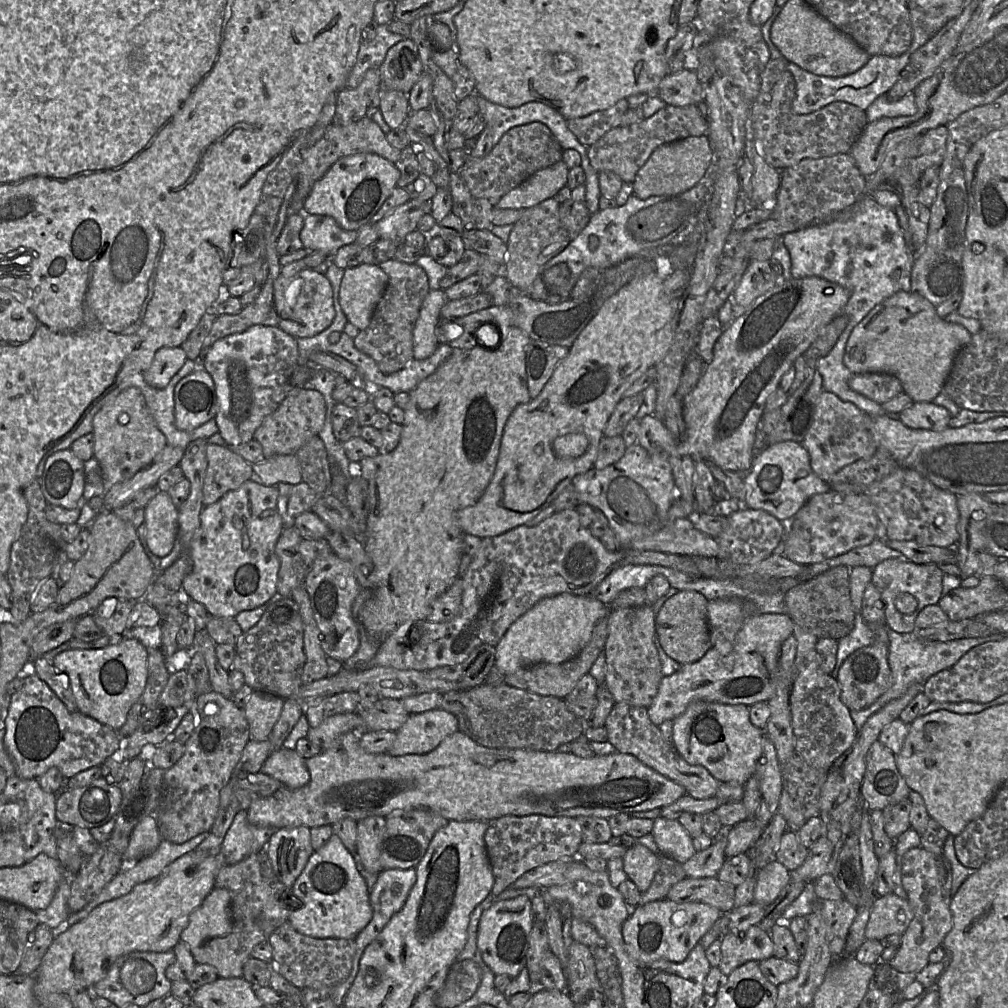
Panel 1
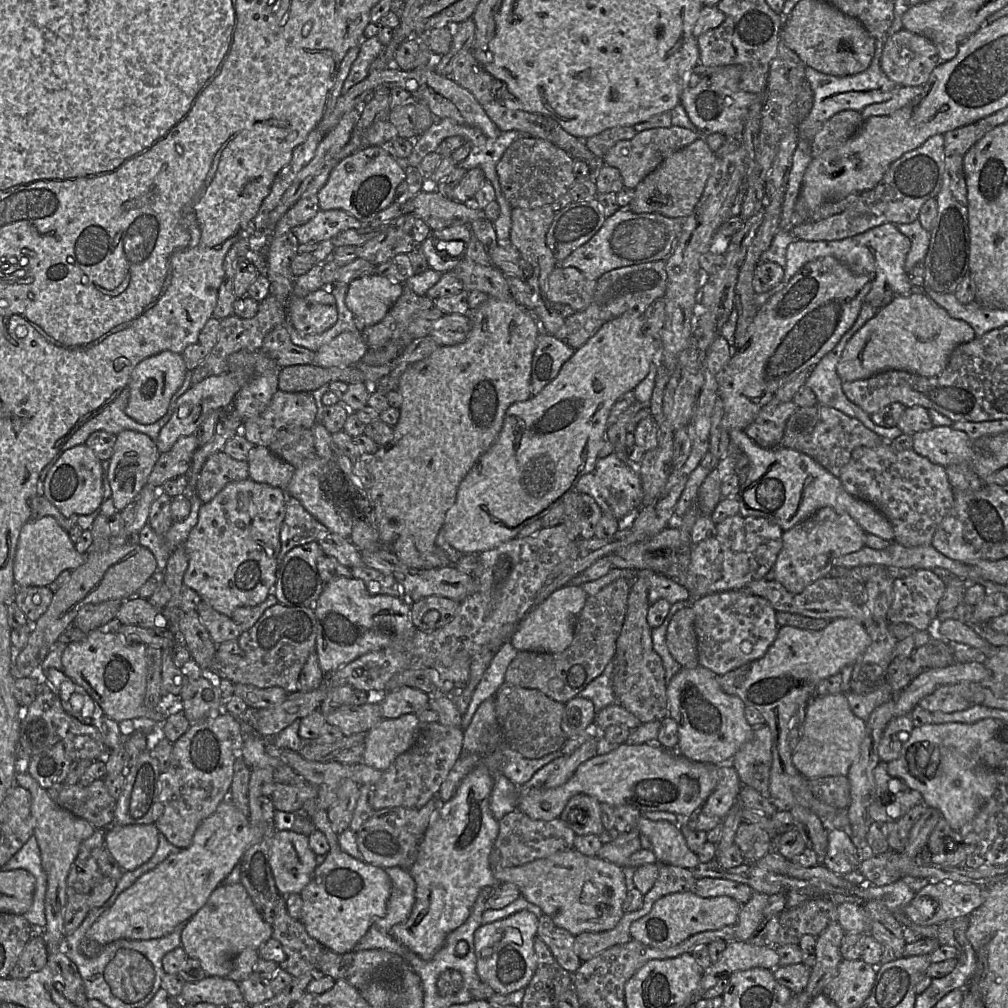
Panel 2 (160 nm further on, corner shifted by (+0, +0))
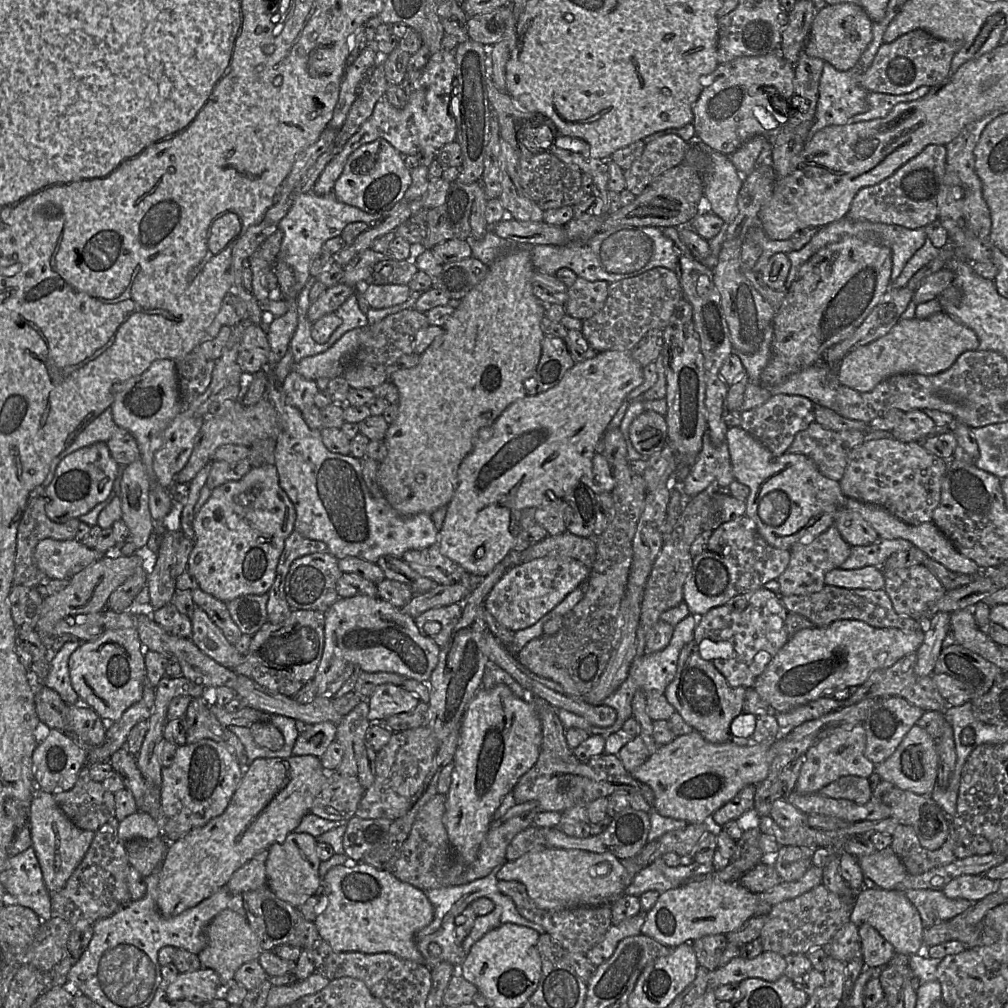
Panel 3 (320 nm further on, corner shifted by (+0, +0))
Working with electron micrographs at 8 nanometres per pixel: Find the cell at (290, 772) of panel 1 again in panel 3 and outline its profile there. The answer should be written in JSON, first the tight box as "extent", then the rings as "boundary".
{"extent":[314,862,434,965],"boundary":[[[362,862],[338,865],[322,878],[321,890],[317,894],[326,897],[314,924],[322,939],[340,953],[360,952],[365,954],[391,953],[402,959],[426,965],[417,948],[416,934],[428,926],[434,918],[434,908],[426,893],[402,882],[386,870],[379,870]]]}

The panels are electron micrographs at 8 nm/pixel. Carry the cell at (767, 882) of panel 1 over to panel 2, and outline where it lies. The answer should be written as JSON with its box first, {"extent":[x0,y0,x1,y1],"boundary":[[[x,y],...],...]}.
{"extent":[735,892,769,942],"boundary":[[[755,892],[740,911],[736,923],[735,940],[749,942],[752,935],[765,920],[764,910],[768,905],[769,895]]]}

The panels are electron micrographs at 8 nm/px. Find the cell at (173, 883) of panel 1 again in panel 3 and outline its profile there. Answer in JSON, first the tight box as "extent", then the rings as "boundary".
{"extent":[157,755,327,917],"boundary":[[[311,755],[254,760],[244,770],[237,789],[221,815],[169,844],[166,856],[159,866],[157,907],[162,916],[173,917],[196,906],[226,886],[232,874],[256,854],[268,850],[275,843],[283,842],[288,834],[294,832],[301,819],[310,813],[312,803],[327,777],[320,759]]]}

